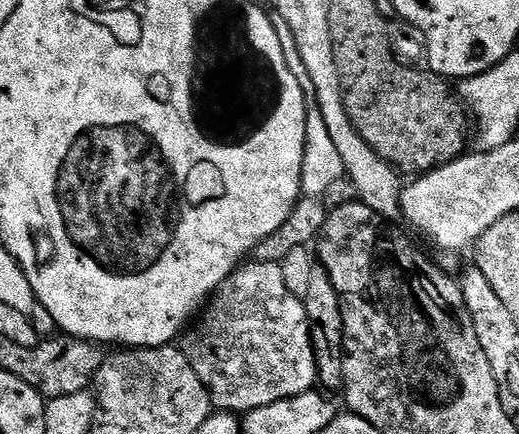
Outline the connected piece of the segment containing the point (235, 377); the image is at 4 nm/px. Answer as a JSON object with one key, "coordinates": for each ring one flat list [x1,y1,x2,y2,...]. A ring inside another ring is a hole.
{"coordinates":[[241,263,235,272,231,272,220,283,207,301,202,315,183,333,183,340,184,356,190,366,194,366,194,374,202,378,202,386,206,386,213,409,247,414,255,408,270,406,270,402,282,402,282,398,294,398,317,387,316,355,312,349,312,335,304,302,301,297,286,290,279,264]]}

